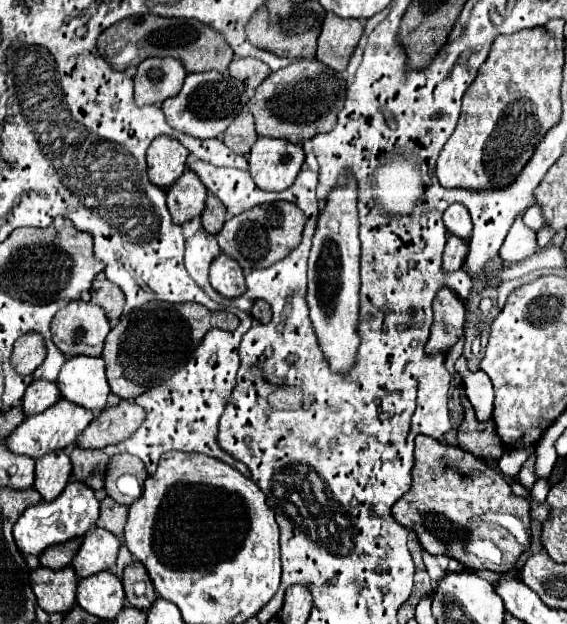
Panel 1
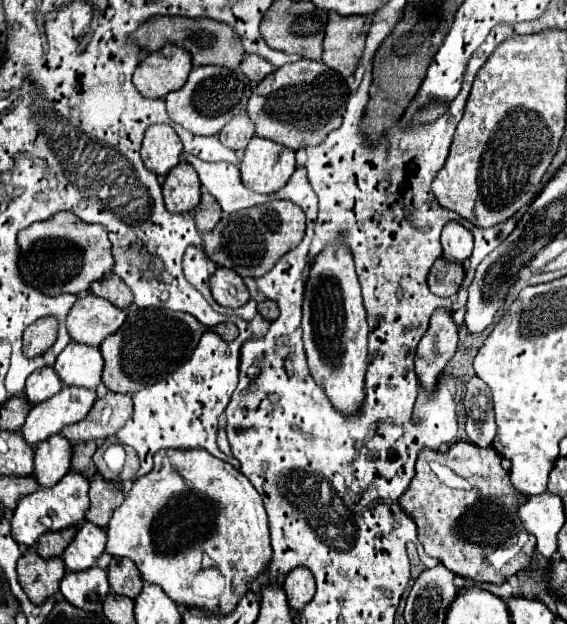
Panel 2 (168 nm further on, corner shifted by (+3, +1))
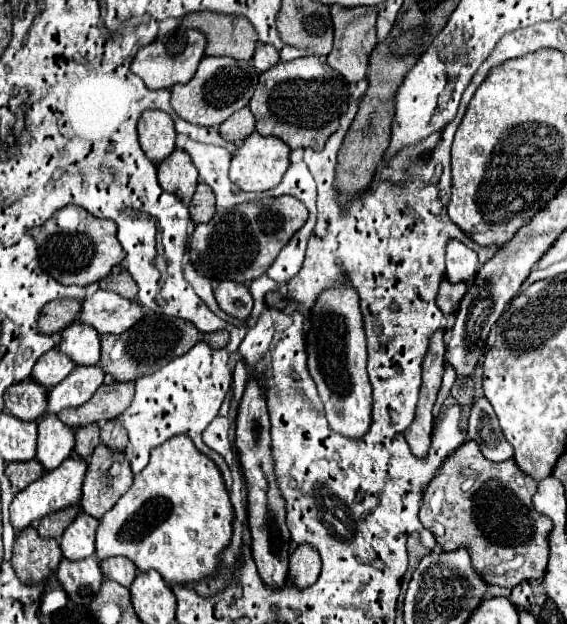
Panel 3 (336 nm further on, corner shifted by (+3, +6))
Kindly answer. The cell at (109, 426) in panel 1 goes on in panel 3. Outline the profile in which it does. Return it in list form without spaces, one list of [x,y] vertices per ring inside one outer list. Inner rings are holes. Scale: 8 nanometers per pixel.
[[[113,383],[113,385],[101,385],[95,395],[81,407],[75,409],[61,409],[57,417],[69,425],[69,427],[81,427],[89,423],[103,423],[109,419],[119,417],[135,395],[135,383]]]

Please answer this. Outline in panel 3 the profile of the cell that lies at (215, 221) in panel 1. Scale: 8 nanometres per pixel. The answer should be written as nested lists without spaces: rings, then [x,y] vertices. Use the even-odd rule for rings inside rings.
[[[207,183],[197,185],[197,191],[189,205],[189,213],[191,213],[191,221],[195,225],[211,221],[211,217],[215,215],[215,195]]]

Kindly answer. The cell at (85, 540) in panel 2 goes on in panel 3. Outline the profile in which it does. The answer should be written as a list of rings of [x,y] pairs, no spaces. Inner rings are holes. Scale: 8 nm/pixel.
[[[79,513],[75,521],[63,531],[59,547],[67,559],[85,559],[95,553],[95,531],[99,521],[87,513]]]

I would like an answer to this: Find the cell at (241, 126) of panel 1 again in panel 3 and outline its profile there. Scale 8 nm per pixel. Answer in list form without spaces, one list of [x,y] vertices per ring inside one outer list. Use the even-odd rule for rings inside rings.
[[[249,107],[239,109],[237,113],[233,113],[227,121],[221,123],[219,133],[225,141],[231,143],[241,143],[245,137],[249,137],[255,131],[255,117],[251,115]]]

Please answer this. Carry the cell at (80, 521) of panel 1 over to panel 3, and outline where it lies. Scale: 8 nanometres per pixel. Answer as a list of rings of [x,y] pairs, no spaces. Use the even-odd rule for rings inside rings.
[[[71,455],[59,467],[47,471],[41,479],[33,481],[33,485],[27,485],[11,501],[11,509],[9,509],[11,511],[11,525],[17,531],[21,531],[21,529],[25,529],[29,525],[35,525],[41,517],[49,515],[49,513],[53,513],[57,509],[75,505],[81,499],[81,485],[83,485],[83,479],[85,479],[85,471],[87,471],[87,461],[83,461],[77,455]]]

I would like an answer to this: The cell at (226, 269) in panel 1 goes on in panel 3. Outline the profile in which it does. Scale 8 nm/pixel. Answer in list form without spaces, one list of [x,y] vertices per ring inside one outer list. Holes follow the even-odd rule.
[[[219,281],[215,285],[215,299],[219,307],[235,319],[245,321],[251,315],[253,297],[245,285],[237,285],[233,281]]]

